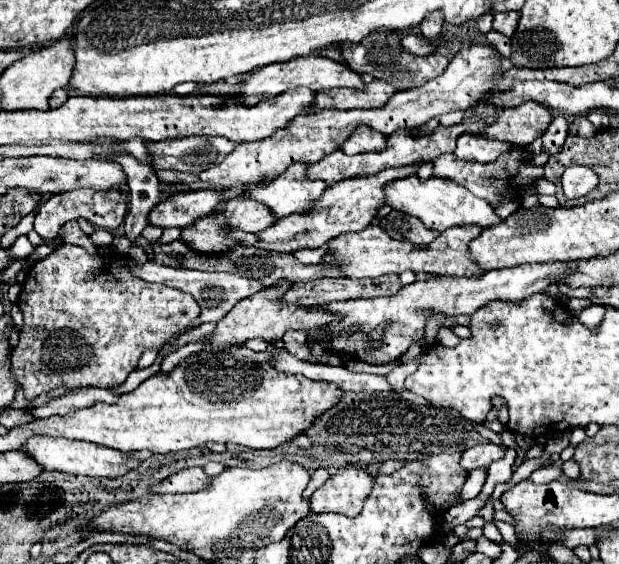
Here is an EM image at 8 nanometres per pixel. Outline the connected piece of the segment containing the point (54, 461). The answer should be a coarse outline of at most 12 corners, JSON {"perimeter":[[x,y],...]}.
{"perimeter":[[31,436],[21,452],[43,470],[113,478],[139,460],[113,448]]}

